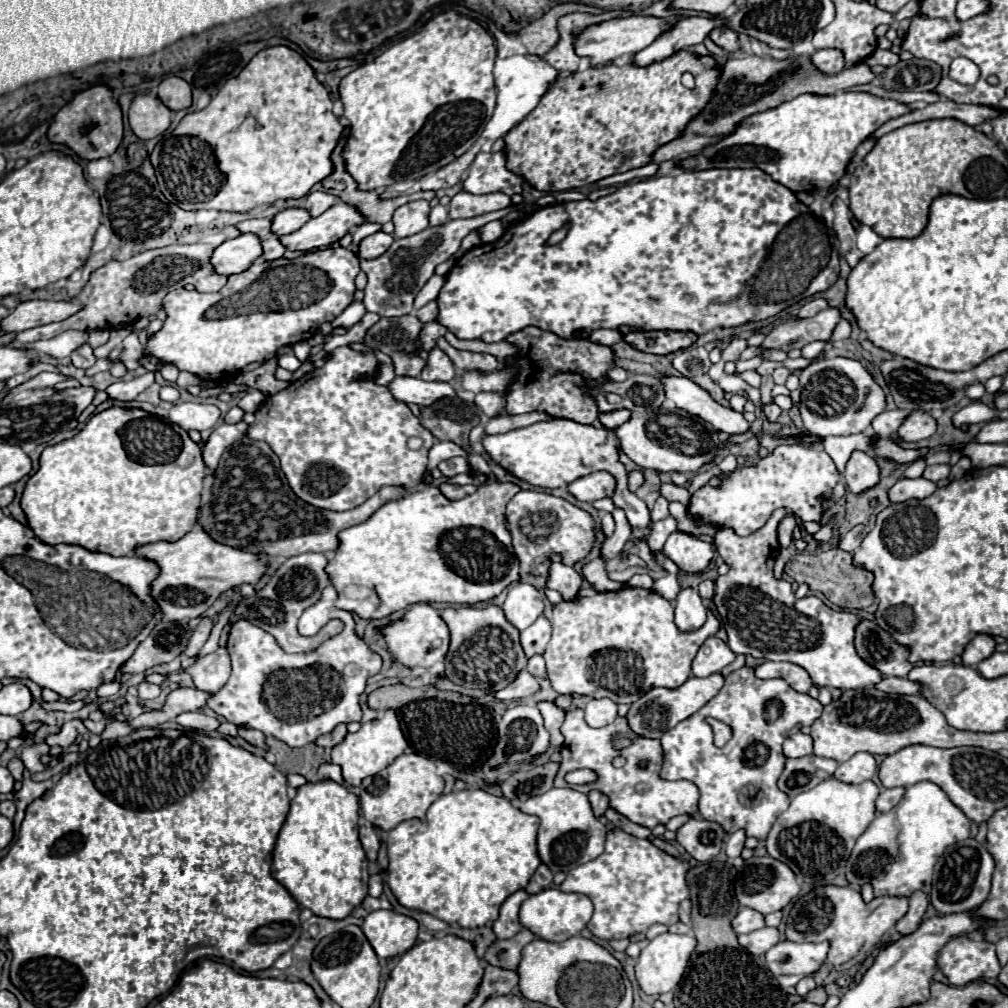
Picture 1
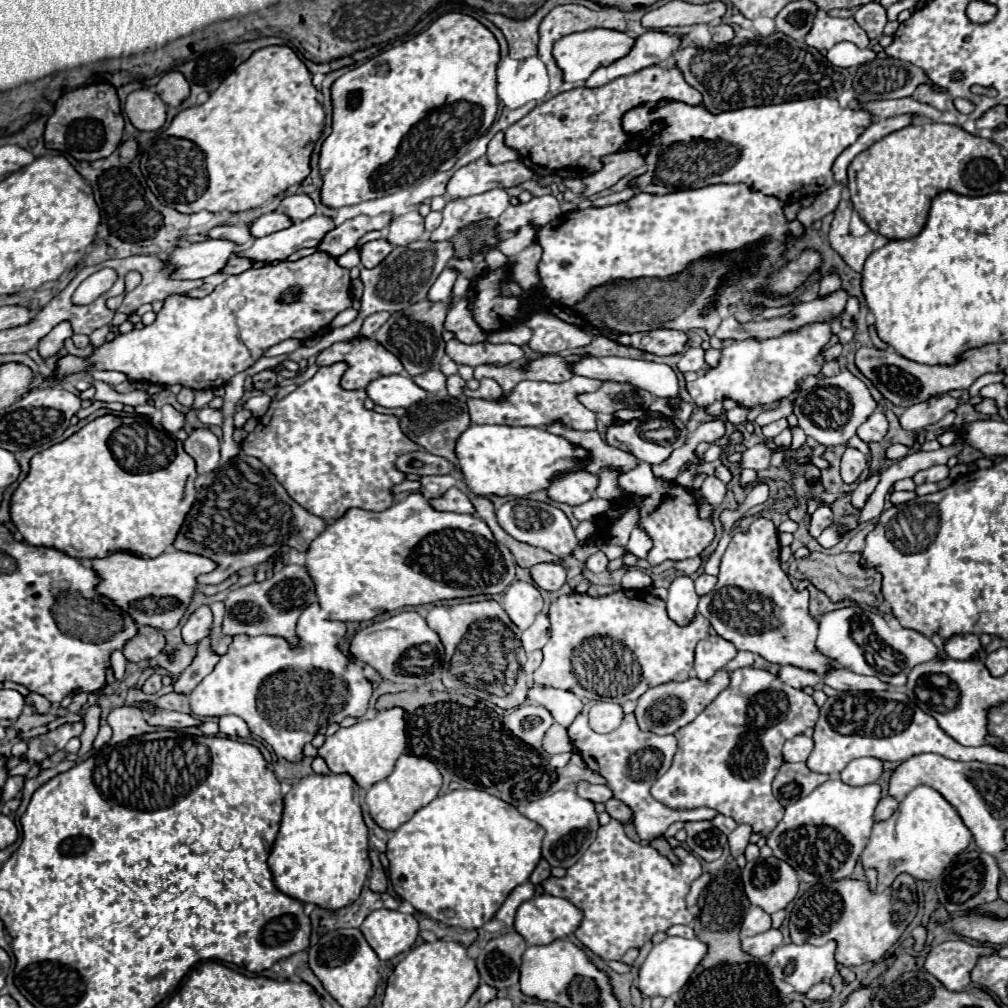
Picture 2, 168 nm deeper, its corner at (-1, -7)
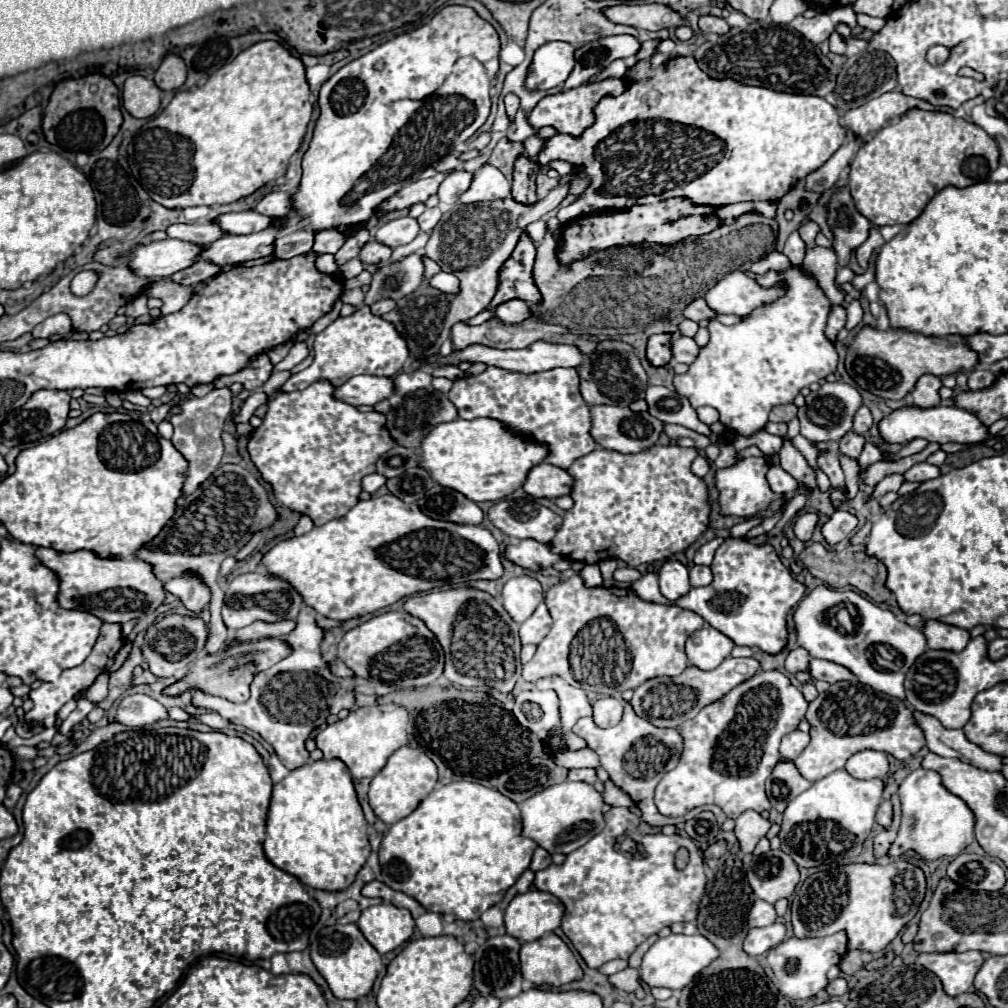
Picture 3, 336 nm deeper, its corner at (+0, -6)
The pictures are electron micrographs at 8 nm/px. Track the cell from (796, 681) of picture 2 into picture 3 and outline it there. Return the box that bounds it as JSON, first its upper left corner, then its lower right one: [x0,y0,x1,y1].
[786,648,810,674]

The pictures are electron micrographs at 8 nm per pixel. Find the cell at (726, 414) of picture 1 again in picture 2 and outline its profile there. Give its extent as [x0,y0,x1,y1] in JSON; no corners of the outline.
[573,357,679,399]

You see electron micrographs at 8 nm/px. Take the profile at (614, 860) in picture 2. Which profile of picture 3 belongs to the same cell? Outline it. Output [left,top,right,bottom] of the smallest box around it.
[534,806,706,968]

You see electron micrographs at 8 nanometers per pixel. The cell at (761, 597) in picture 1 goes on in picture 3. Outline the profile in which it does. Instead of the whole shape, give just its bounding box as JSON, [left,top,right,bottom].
[634,538,806,654]

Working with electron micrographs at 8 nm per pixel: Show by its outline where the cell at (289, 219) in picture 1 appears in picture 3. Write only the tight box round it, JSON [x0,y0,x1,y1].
[214,210,272,234]

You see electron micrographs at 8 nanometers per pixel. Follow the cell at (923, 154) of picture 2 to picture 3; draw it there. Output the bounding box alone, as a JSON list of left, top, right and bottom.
[848,108,998,224]

